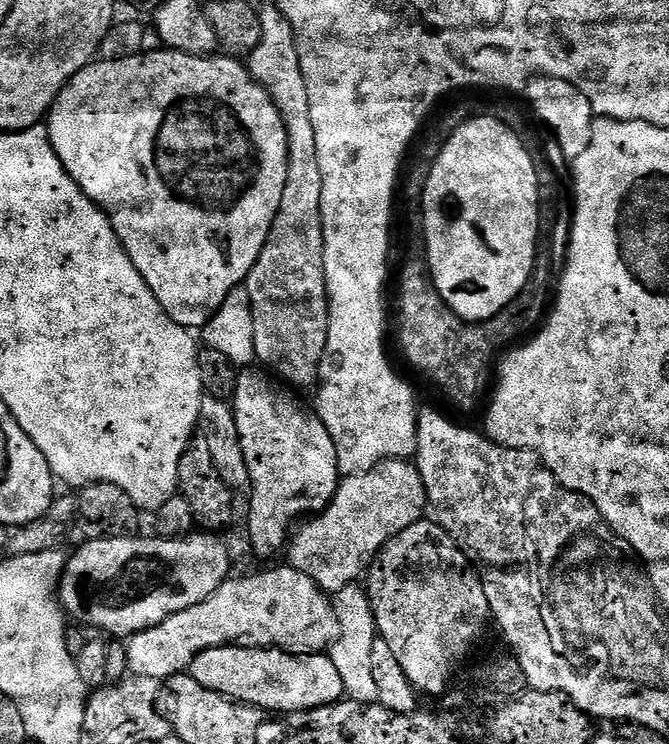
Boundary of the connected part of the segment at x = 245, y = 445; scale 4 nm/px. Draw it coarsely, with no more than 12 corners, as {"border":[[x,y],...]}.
{"border":[[267,371],[230,401],[248,540],[281,555],[342,479],[330,430]]}

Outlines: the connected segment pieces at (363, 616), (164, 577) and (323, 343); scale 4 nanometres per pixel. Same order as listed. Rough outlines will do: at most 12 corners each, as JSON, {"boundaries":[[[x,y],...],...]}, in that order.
{"boundaries":[[[359,583],[331,593],[340,627],[330,655],[347,699],[375,704],[378,633]],[[216,534],[84,540],[60,606],[131,638],[229,579]],[[275,3],[246,58],[286,126],[280,209],[246,281],[256,360],[315,385],[328,345],[322,166]]]}

